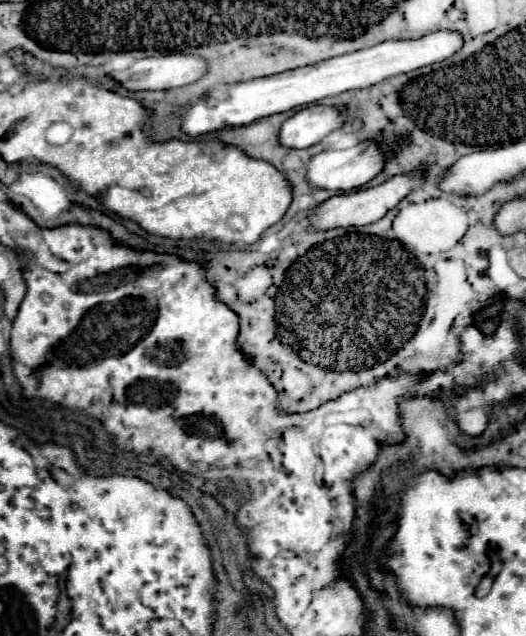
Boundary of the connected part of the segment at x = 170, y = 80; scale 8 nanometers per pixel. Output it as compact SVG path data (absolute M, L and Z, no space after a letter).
M173 53L161 57L147 57L125 71L113 71L111 77L123 83L129 91L175 89L199 81L209 69L209 63L195 55Z

